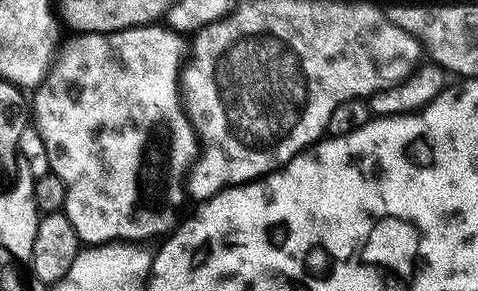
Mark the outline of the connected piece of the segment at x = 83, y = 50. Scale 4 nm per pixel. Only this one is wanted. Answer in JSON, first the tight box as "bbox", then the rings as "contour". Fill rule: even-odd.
{"bbox":[30,24,182,244],"contour":[[[149,24],[147,26],[135,26],[129,30],[119,30],[113,34],[76,34],[68,43],[63,43],[62,49],[55,55],[54,61],[48,68],[48,72],[40,82],[39,86],[35,87],[36,94],[30,98],[30,118],[34,121],[34,128],[42,136],[42,144],[46,144],[46,160],[48,161],[48,169],[51,173],[58,176],[58,180],[62,180],[62,184],[66,187],[66,200],[64,201],[63,214],[70,220],[70,224],[74,224],[74,228],[78,232],[81,243],[84,244],[103,244],[106,242],[119,242],[121,240],[144,240],[140,238],[148,238],[150,236],[164,236],[169,233],[170,228],[167,226],[156,226],[156,222],[160,222],[160,218],[156,218],[156,158],[149,158],[150,152],[146,150],[146,143],[148,142],[148,134],[152,134],[152,126],[156,126],[156,122],[160,121],[160,106],[168,106],[168,102],[172,102],[172,86],[178,82],[178,67],[182,62],[182,54],[180,58],[180,42],[182,42],[181,35],[177,34],[175,30],[165,28],[160,24]]]}

